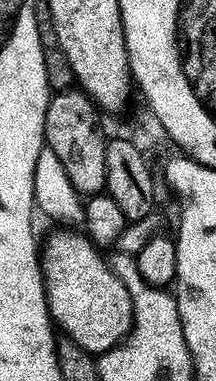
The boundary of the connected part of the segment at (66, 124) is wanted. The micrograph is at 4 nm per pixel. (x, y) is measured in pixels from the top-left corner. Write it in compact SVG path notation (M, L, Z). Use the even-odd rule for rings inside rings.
M79 89L57 91L49 98L44 118L44 141L58 157L70 185L80 197L99 195L106 188L106 136L100 132L99 117L92 98Z

